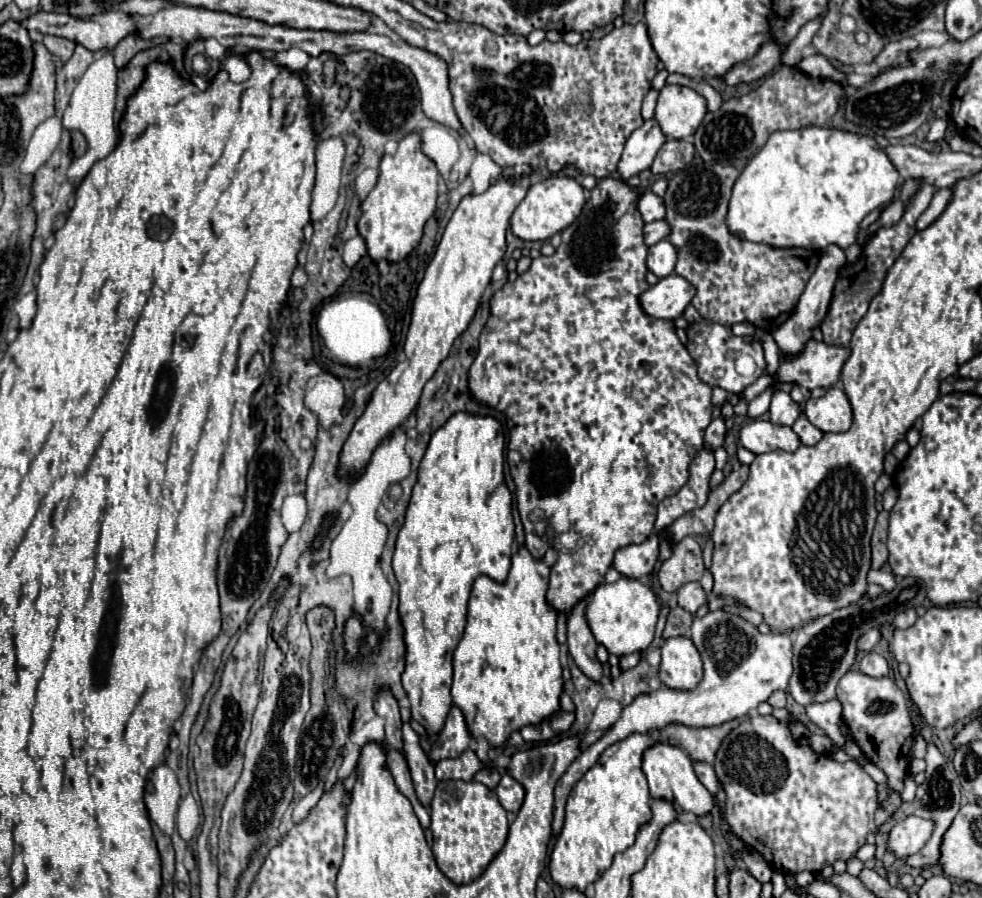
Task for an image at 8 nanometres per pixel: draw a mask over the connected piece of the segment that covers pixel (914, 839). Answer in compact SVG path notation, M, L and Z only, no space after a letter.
M907 816L905 820L897 822L887 838L887 850L895 854L895 858L905 860L911 854L919 852L923 844L931 838L931 822L919 816Z

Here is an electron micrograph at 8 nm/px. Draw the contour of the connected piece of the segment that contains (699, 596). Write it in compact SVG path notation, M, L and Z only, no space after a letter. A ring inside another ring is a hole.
M689 582L683 588L679 588L677 598L679 598L679 606L691 614L697 614L697 610L707 604L707 592L701 588L699 582Z

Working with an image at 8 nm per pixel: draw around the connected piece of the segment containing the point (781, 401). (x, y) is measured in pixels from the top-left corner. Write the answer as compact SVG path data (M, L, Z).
M775 392L769 408L769 416L773 424L779 426L793 426L795 420L803 414L801 406L787 394L787 392Z

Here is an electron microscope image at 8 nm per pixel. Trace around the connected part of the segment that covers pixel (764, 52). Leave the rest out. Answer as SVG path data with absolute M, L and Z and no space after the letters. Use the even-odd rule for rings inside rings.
M765 42L757 54L749 60L743 60L743 62L737 62L725 76L723 76L723 82L727 86L737 86L741 82L753 82L753 80L759 80L763 78L765 74L769 74L777 64L779 64L779 56L783 52L785 46L779 46L779 44L771 44L771 42Z

